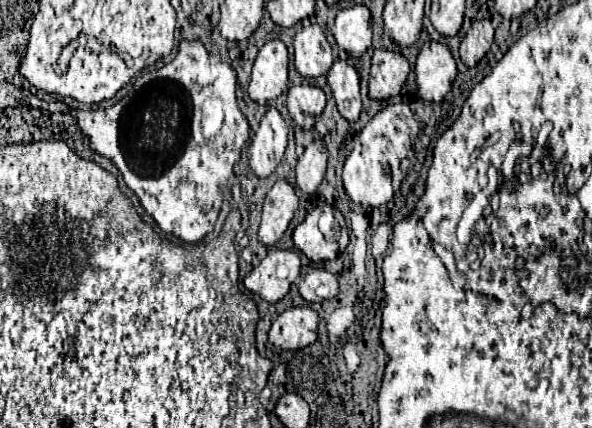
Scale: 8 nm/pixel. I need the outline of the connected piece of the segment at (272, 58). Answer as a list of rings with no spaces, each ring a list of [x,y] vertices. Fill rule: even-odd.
[[[271,40],[259,50],[249,82],[249,98],[261,106],[279,98],[287,88],[289,54],[281,40]]]

